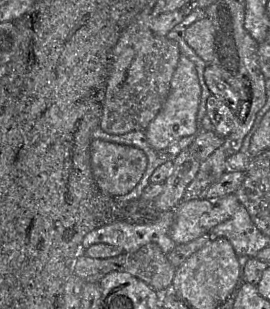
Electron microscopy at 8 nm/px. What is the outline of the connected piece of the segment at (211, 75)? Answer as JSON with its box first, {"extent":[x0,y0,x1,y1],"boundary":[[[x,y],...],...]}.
{"extent":[204,64,249,121],"boundary":[[[209,64],[205,67],[204,79],[212,95],[224,101],[240,121],[246,118],[249,102],[244,103],[240,100],[239,94],[224,80],[216,65]]]}

